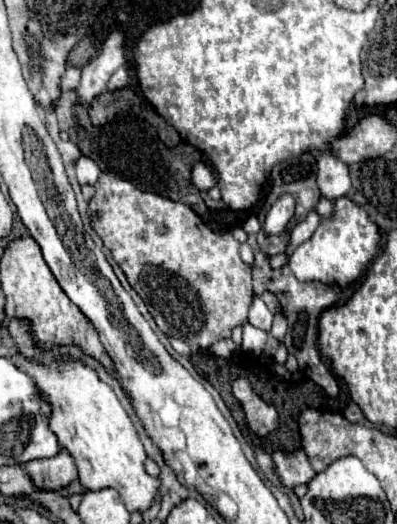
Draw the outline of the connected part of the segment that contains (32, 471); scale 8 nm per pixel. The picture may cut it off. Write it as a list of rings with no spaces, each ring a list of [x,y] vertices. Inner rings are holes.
[[[62,447],[58,455],[50,459],[38,459],[26,463],[26,473],[40,489],[62,489],[78,477],[72,455]]]

